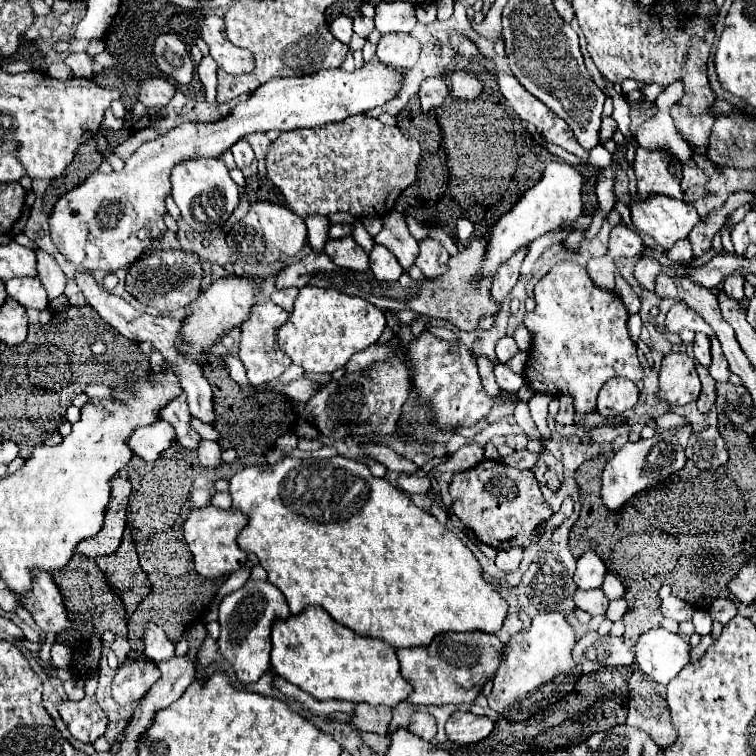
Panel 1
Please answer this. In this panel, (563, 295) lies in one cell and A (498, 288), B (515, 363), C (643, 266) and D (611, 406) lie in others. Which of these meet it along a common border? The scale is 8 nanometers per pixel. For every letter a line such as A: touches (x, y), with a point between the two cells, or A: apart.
A: apart
B: touches (527, 360)
C: apart
D: touches (606, 382)

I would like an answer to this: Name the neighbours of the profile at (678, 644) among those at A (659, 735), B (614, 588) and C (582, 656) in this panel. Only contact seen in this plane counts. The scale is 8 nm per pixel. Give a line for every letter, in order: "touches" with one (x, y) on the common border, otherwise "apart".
A: touches (649, 676)
B: apart
C: touches (635, 654)

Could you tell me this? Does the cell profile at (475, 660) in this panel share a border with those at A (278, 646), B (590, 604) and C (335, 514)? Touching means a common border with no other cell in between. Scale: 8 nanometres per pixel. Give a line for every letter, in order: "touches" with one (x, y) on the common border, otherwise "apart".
A: touches (402, 676)
B: apart
C: touches (469, 631)

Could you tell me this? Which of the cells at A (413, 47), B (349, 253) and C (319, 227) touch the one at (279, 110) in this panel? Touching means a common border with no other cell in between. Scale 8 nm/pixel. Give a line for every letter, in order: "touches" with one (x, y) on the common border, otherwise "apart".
A: touches (392, 65)
B: apart
C: apart

